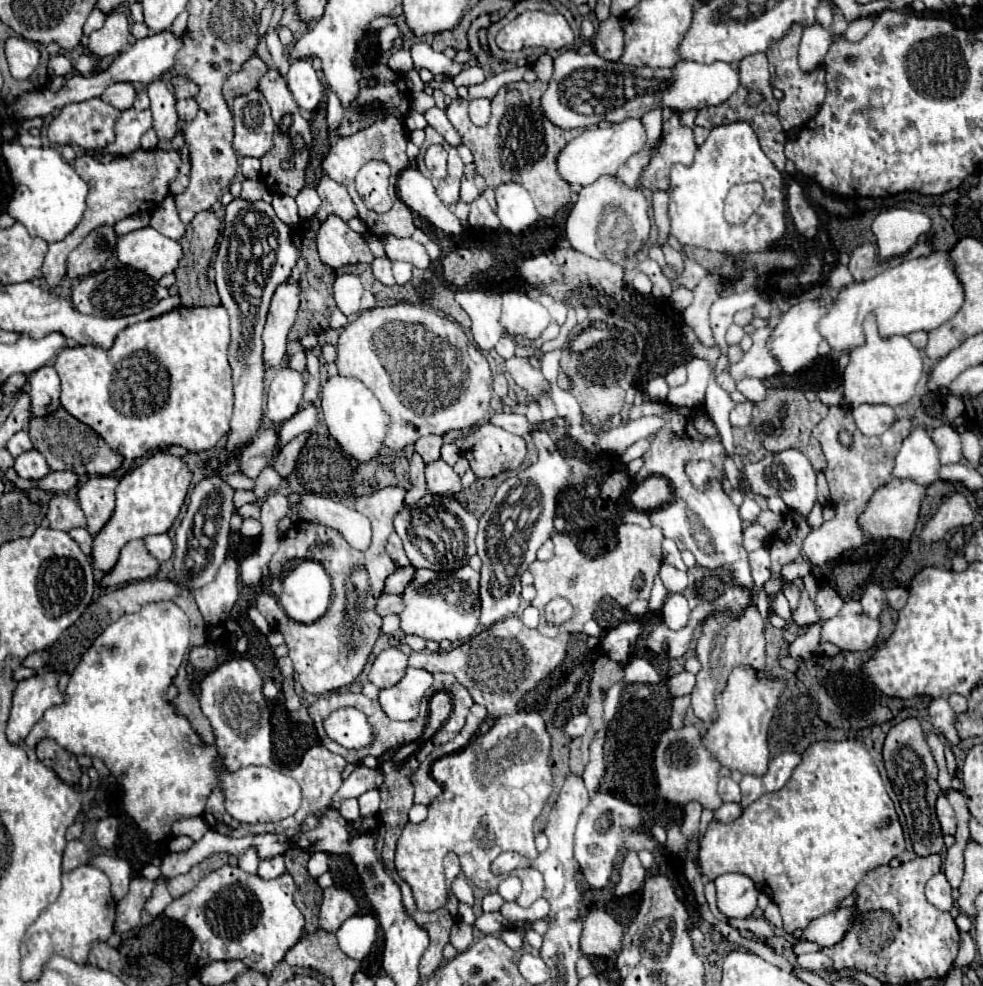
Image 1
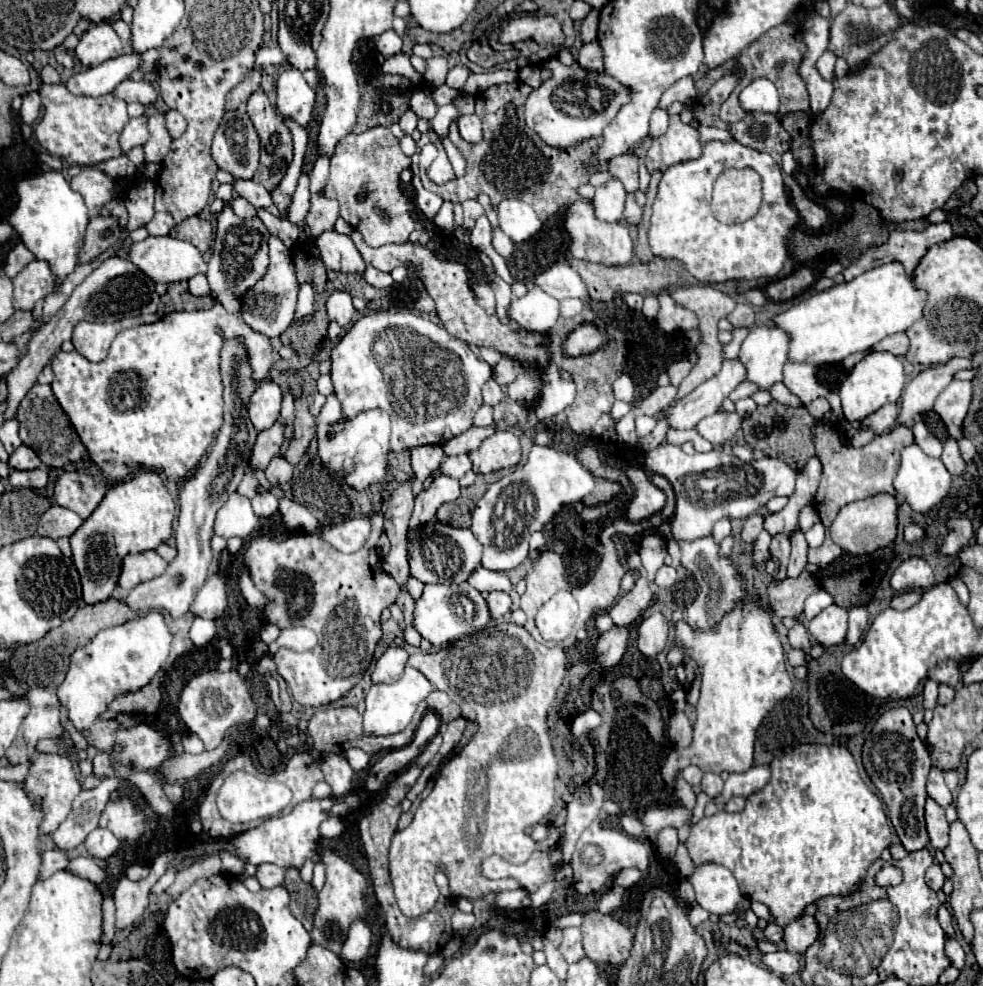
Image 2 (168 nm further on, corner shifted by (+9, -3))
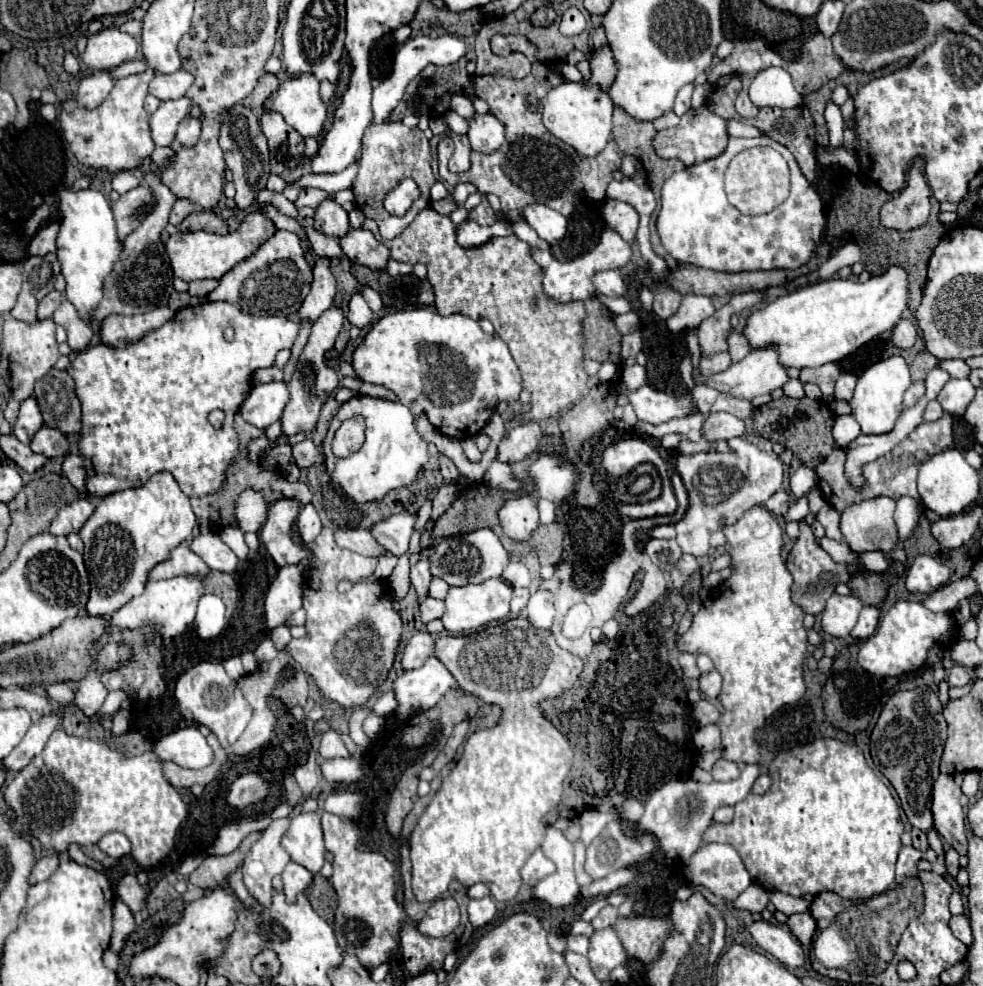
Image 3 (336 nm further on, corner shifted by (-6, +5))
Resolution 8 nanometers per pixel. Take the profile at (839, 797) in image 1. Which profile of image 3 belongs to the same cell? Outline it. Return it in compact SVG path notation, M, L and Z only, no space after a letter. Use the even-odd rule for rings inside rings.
M818 738L808 746L780 752L768 772L772 776L770 790L762 796L748 794L744 802L736 804L736 814L730 824L712 822L704 834L704 844L720 842L736 848L752 880L770 892L780 890L800 898L830 890L848 900L864 900L886 892L894 882L904 824L888 786L866 764L864 754L856 746L836 738Z

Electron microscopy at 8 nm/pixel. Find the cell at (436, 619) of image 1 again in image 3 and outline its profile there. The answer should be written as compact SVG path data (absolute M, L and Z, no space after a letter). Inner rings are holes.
M498 578L484 580L480 584L468 584L468 586L452 586L448 590L448 596L444 598L446 612L442 616L442 624L448 632L452 634L470 634L476 632L480 626L492 622L492 620L504 620L510 616L510 598L512 598L512 588L504 584Z

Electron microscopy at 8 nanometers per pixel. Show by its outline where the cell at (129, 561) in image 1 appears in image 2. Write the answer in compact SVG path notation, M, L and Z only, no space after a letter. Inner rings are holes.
M153 550L145 554L129 554L129 558L125 558L123 568L121 568L119 586L131 590L141 582L161 576L165 568L167 568L167 562Z

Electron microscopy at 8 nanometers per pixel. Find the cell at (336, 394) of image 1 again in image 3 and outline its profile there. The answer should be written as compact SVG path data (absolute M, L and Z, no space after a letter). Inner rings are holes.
M354 396L348 402L344 402L330 424L330 430L322 446L326 456L326 468L332 476L332 482L338 484L354 502L378 500L392 488L412 484L422 466L428 462L428 444L418 436L410 410L400 402L372 396ZM354 414L362 414L366 418L366 442L358 452L346 458L336 458L330 448L332 436L340 428L340 424Z

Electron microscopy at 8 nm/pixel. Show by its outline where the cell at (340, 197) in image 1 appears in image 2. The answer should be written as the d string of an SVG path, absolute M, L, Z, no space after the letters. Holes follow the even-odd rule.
M321 194L311 196L311 208L309 208L305 220L307 220L309 228L311 228L313 238L323 234L325 230L333 230L337 218L339 218L337 200L331 200L331 198L321 196Z

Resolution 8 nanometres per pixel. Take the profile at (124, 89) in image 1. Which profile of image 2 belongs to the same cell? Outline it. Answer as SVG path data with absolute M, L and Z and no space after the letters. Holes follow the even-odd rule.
M123 80L115 90L113 94L117 94L117 98L123 98L125 102L139 102L143 104L145 108L147 106L153 106L157 102L157 90L151 82L147 80L139 80L139 82L133 82L133 80Z

